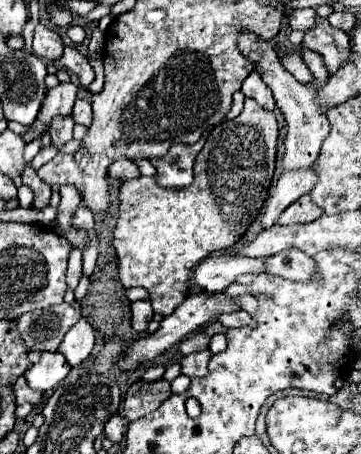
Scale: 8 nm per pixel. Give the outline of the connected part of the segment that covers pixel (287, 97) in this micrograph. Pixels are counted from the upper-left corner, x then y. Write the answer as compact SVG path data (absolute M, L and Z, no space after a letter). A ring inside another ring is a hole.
M243 33L239 39L239 49L245 57L249 57L251 61L257 63L257 71L261 73L263 81L267 83L267 87L273 91L275 103L277 107L283 111L289 131L285 137L285 151L283 151L283 171L297 171L297 169L305 169L311 167L313 161L317 159L317 153L321 149L323 139L329 135L329 121L325 117L325 111L315 103L315 93L317 87L315 85L303 85L299 83L289 71L283 69L283 65L279 63L277 53L269 47L267 41L251 35L251 33Z

